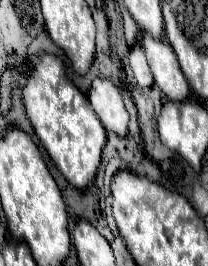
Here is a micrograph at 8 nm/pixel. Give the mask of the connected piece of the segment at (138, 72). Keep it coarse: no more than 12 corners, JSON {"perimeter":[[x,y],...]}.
{"perimeter":[[141,44],[131,46],[129,62],[137,84],[149,88],[149,70]]}

